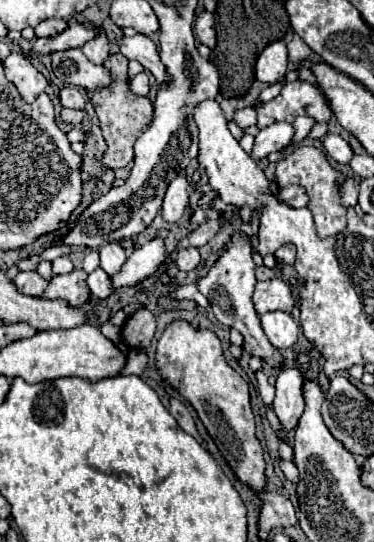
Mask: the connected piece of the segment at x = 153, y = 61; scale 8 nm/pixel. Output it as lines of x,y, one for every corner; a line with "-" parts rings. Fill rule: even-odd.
135,34
131,38
121,36
119,52
125,54
129,60
137,60
139,64
143,64
143,68
155,76
157,84
169,84
171,82
171,74
167,72
165,64
161,62
157,46
149,36
145,36
145,34

